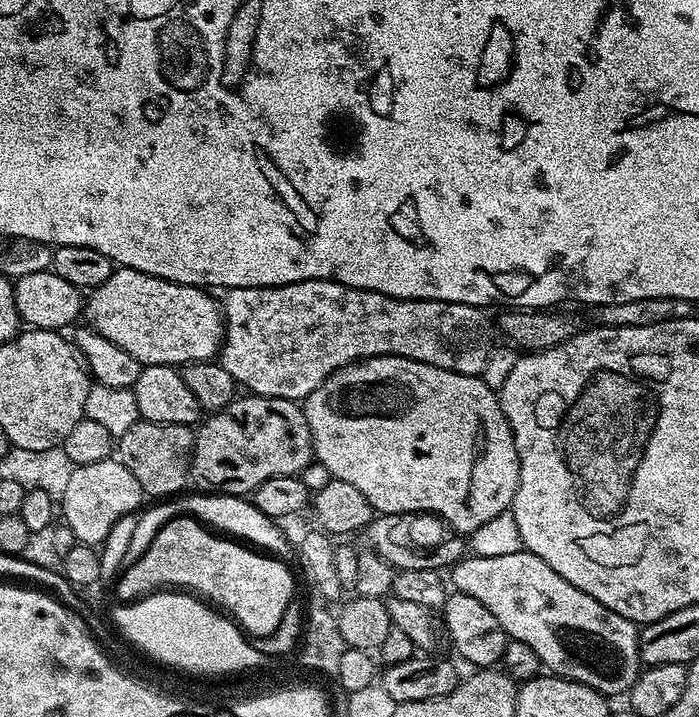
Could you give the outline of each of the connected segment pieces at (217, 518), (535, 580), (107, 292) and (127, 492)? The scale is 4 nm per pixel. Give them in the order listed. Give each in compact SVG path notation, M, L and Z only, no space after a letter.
M196 494L200 496L181 495L179 498L169 499L167 502L156 502L153 508L145 507L137 515L137 525L131 537L130 546L127 553L123 556L121 571L130 570L130 566L146 550L150 550L150 542L154 542L158 524L162 524L170 514L184 510L188 516L204 516L208 518L208 532L217 540L234 540L243 548L248 548L250 554L262 554L274 560L280 560L286 566L286 570L295 573L298 568L297 561L294 559L294 548L288 545L286 537L280 533L280 528L275 519L257 510L255 504L239 496L226 496L223 494Z
M525 550L499 558L468 554L459 564L452 565L450 575L450 584L455 591L470 594L470 598L478 598L478 602L482 602L482 606L486 606L486 610L498 618L498 626L502 626L509 640L526 642L526 646L538 654L541 665L551 675L590 686L606 698L623 697L640 677L640 634L635 622L622 618L622 614L614 614L614 610L604 608L602 602L578 590L578 586L570 586L562 574L558 574L534 553Z
M117 267L102 282L102 286L91 289L87 293L86 303L82 309L86 317L87 327L102 334L102 338L110 338L114 346L122 346L130 358L134 358L142 366L149 364L167 364L183 366L190 362L211 360L219 353L224 342L224 314L211 291L195 288L189 284L175 284L150 274L142 274L133 268Z
M109 458L102 462L75 465L65 492L58 497L58 508L63 523L73 530L79 543L100 546L110 533L110 528L123 515L135 513L145 500L142 486L138 486L138 478L122 466L119 458Z

